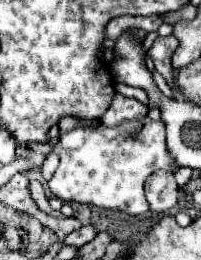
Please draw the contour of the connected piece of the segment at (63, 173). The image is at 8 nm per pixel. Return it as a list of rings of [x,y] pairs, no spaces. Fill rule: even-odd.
[[[147,115],[125,121],[117,127],[99,125],[97,129],[75,127],[61,135],[59,145],[59,167],[49,179],[49,191],[67,203],[85,203],[107,209],[121,209],[129,215],[143,215],[149,211],[145,201],[143,183],[157,171],[177,171],[179,165],[167,153],[165,123],[163,119],[153,121]]]

